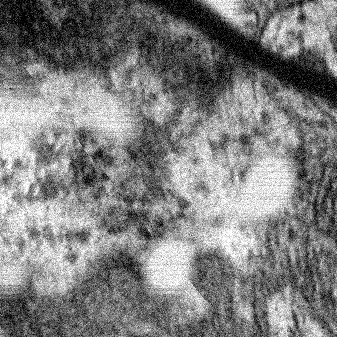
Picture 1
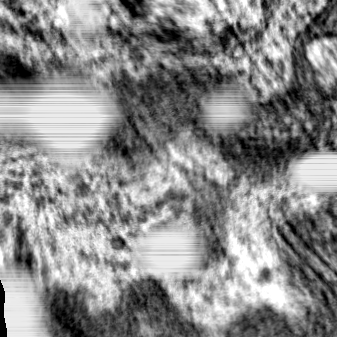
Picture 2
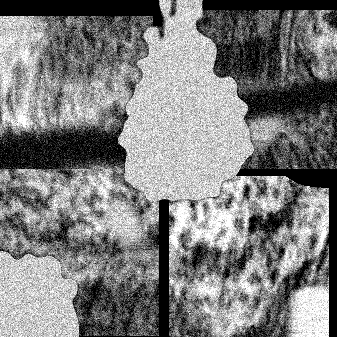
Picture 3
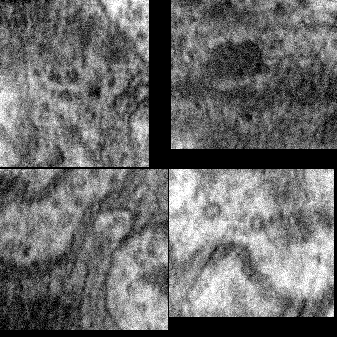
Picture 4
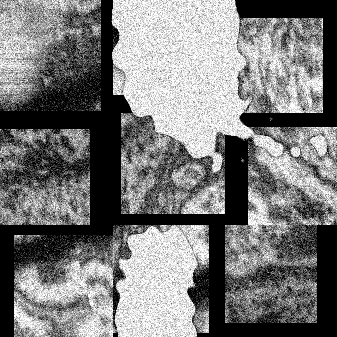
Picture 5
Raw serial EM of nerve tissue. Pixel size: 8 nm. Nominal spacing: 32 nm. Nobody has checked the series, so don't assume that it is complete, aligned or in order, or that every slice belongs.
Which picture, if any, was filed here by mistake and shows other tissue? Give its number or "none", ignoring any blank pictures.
none

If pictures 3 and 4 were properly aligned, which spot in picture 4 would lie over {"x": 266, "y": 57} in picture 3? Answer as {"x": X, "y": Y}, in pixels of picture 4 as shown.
{"x": 59, "y": 317}

